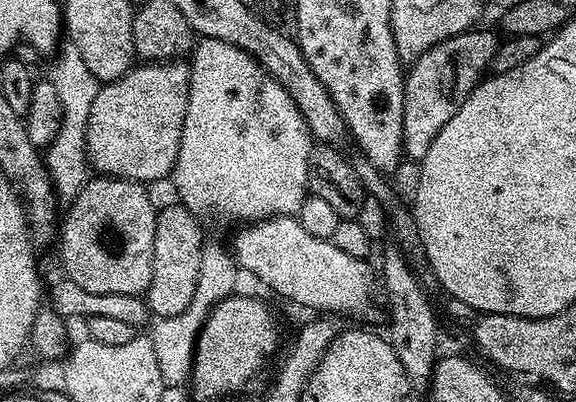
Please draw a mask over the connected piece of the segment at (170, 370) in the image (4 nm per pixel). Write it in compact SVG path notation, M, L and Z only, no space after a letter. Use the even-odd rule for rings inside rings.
M210 243L201 253L201 265L199 266L199 282L195 282L195 294L183 314L166 320L157 318L152 321L147 335L155 350L156 365L162 375L162 382L166 385L188 385L193 374L193 355L197 339L205 320L209 317L209 311L219 302L223 302L228 296L234 295L233 272L235 273L235 261L228 251L225 252L219 245Z

